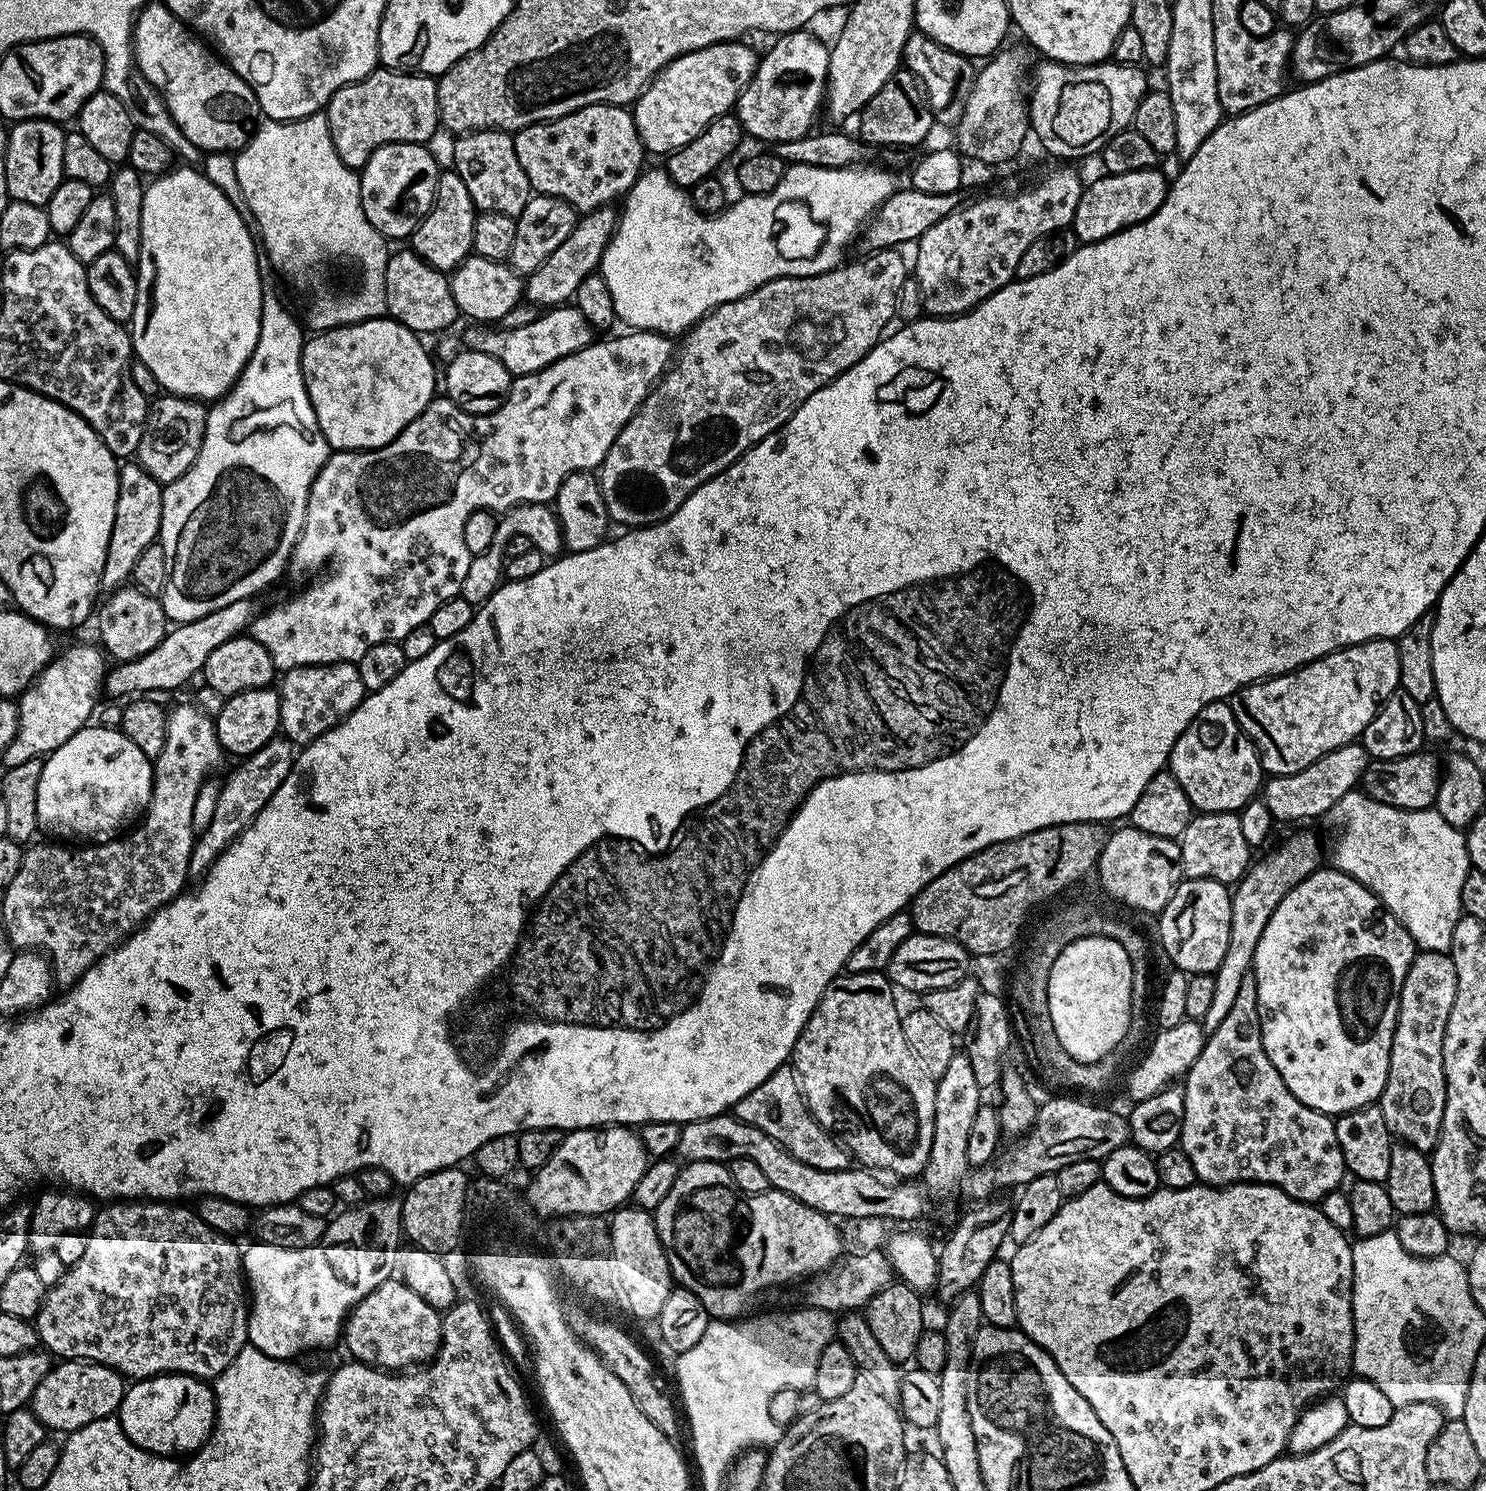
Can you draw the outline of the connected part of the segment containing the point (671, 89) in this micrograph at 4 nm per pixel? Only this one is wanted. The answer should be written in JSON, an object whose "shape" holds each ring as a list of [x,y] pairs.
{"shape":[[[748,42],[712,44],[697,52],[687,52],[671,60],[636,97],[631,109],[640,140],[649,153],[667,154],[686,146],[710,122],[731,113],[736,99],[756,73],[758,52]]]}

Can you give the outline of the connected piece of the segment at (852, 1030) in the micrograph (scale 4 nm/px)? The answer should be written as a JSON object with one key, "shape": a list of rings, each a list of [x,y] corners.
{"shape":[[[848,972],[837,976],[836,979],[830,982],[830,986],[826,986],[819,1006],[812,1011],[812,1017],[809,1018],[808,1025],[802,1030],[802,1034],[796,1043],[796,1051],[792,1053],[790,1060],[800,1081],[800,1087],[804,1093],[804,1102],[808,1105],[808,1111],[811,1112],[812,1117],[827,1132],[832,1133],[837,1138],[842,1138],[844,1147],[855,1159],[857,1156],[861,1160],[857,1161],[865,1169],[879,1170],[881,1173],[891,1174],[896,1178],[916,1178],[923,1173],[926,1162],[930,1158],[930,1146],[934,1142],[936,1080],[930,1074],[926,1074],[926,1070],[910,1050],[910,1046],[906,1042],[906,1034],[902,1034],[902,1026],[900,1025],[902,1012],[901,1009],[896,1009],[895,994],[897,995],[892,981],[888,979],[884,972]]]}

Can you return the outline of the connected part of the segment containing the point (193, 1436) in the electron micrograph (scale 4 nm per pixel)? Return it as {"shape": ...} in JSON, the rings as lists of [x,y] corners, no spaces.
{"shape":[[[165,1374],[149,1376],[147,1380],[135,1381],[125,1391],[124,1400],[120,1404],[118,1419],[124,1432],[132,1441],[149,1454],[165,1458],[176,1458],[183,1454],[199,1452],[201,1446],[208,1441],[212,1427],[216,1425],[216,1398],[211,1387],[208,1388],[203,1379],[195,1376]]]}

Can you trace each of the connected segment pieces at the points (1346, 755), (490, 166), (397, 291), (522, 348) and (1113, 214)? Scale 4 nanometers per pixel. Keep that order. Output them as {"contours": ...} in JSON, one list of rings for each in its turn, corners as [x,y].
{"contours":[[[[1363,743],[1344,744],[1341,748],[1326,753],[1321,760],[1315,760],[1310,766],[1306,766],[1306,770],[1298,770],[1289,776],[1271,777],[1263,785],[1262,801],[1276,822],[1323,817],[1344,795],[1353,791],[1363,781],[1368,763],[1370,757]]],[[[498,128],[465,132],[455,137],[456,145],[452,148],[451,167],[462,178],[462,182],[466,182],[466,190],[470,190],[470,198],[480,212],[497,212],[515,218],[522,214],[522,210],[526,210],[526,202],[534,195],[532,183],[526,178],[526,170],[522,170],[522,162],[518,162],[512,138],[513,133],[502,132]]],[[[411,250],[396,252],[387,257],[384,262],[384,301],[388,307],[387,315],[404,324],[411,332],[425,334],[424,332],[440,332],[448,328],[458,319],[456,303],[452,297],[452,286],[449,277],[430,265],[421,256]]],[[[575,306],[549,308],[530,325],[517,329],[506,329],[501,326],[468,327],[472,328],[464,332],[464,340],[468,343],[465,345],[473,352],[485,352],[490,354],[490,358],[498,358],[498,362],[502,362],[502,366],[506,366],[506,370],[510,370],[516,378],[528,376],[531,372],[540,372],[543,368],[551,369],[554,362],[582,350],[594,340],[592,325],[586,322],[580,309]]],[[[1156,168],[1113,176],[1104,174],[1101,177],[1101,180],[1094,181],[1092,185],[1089,183],[1085,187],[1078,202],[1078,210],[1070,225],[1077,241],[1086,244],[1105,240],[1115,232],[1130,227],[1131,224],[1140,224],[1143,220],[1149,220],[1168,197],[1169,181],[1167,179],[1164,181],[1163,174]]]]}

